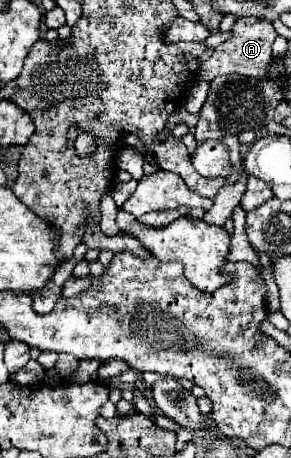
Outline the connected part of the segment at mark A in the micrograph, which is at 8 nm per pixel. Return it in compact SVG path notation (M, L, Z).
M238 18L232 26L232 36L222 42L218 48L214 48L214 54L202 62L202 66L196 72L196 80L214 80L218 74L242 74L242 76L252 76L258 80L266 80L268 76L268 66L272 62L272 42L274 42L274 26L272 22L260 20L260 18Z

